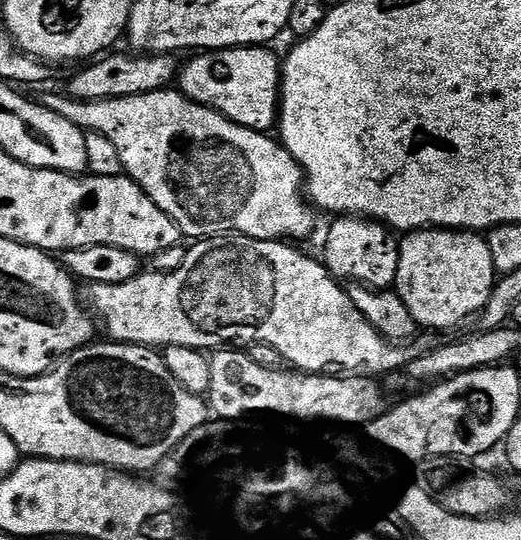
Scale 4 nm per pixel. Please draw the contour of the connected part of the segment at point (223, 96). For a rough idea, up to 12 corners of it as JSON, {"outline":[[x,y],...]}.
{"outline":[[269,47],[201,51],[179,69],[195,103],[248,129],[277,124]]}

